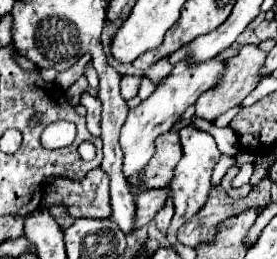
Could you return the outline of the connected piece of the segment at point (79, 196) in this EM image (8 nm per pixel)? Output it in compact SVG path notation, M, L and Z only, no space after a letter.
M102 167L92 169L84 179L68 181L58 177L42 197L44 207L64 203L72 217L92 217L102 219L110 217L110 195L108 195L108 179Z

